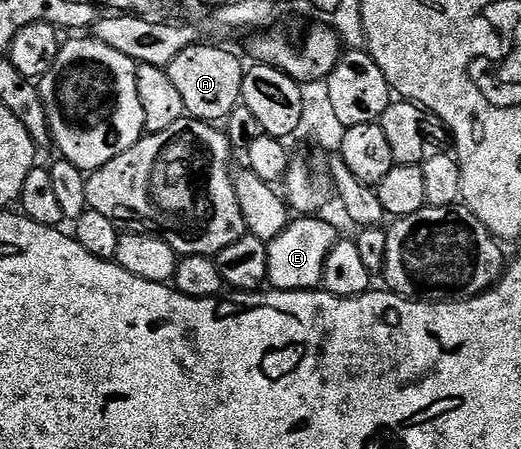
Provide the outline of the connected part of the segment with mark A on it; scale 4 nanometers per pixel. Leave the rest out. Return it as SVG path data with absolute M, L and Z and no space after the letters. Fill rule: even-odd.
M199 41L182 53L176 53L176 57L172 57L164 70L168 77L172 77L172 86L179 91L184 101L186 115L191 119L217 124L225 121L234 106L242 102L242 82L246 67L232 52L206 42Z

